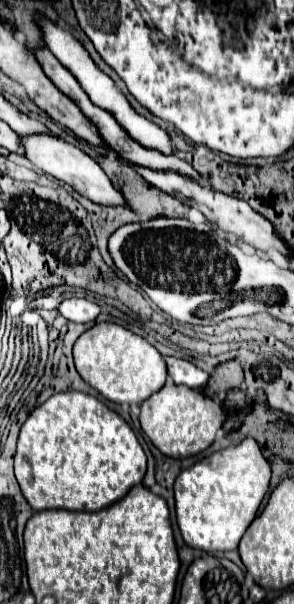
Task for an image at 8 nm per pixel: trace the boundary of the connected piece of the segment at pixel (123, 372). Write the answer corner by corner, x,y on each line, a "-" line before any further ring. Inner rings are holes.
99,322
83,332
73,346
73,358
81,378
101,396
117,404
139,404
157,392
167,380
163,356
145,338
113,322

